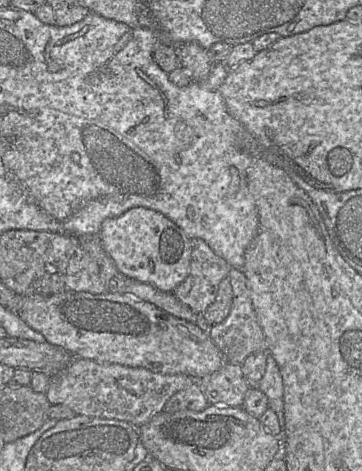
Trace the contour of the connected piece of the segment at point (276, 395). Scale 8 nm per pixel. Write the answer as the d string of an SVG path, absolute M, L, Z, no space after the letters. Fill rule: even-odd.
M267 353L266 371L258 383L258 388L267 396L268 405L276 414L279 419L279 423L282 427L282 439L283 439L283 427L284 427L284 386L283 379L280 373L280 369L276 363L274 357Z

